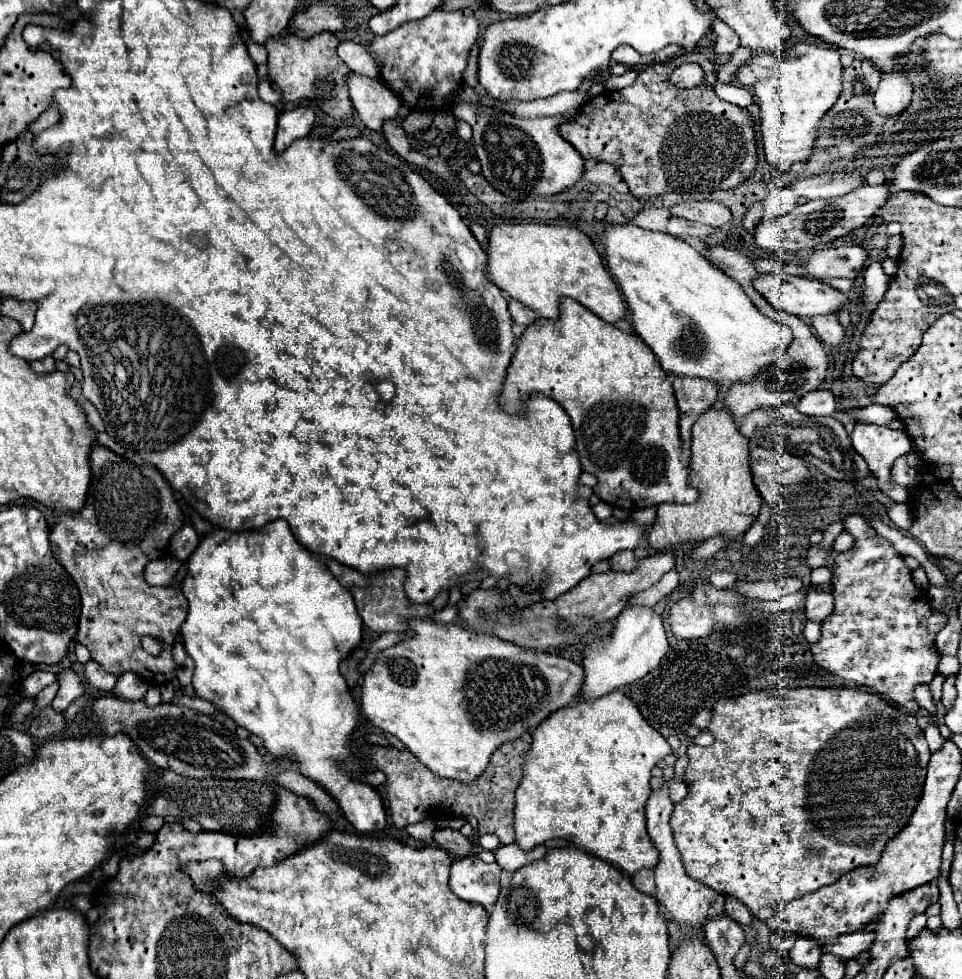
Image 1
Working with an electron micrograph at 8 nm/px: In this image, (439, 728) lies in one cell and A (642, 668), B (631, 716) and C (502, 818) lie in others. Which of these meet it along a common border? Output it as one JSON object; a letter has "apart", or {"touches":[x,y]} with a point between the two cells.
{"A":{"touches":[584,681]},"B":{"touches":[556,710]},"C":{"touches":[458,779]}}

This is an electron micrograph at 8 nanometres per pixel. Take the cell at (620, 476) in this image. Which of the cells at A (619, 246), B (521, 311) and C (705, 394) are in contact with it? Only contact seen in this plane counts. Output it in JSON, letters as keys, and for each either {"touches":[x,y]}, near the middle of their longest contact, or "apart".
{"A":{"touches":[652,352]},"B":{"touches":[532,321]},"C":{"touches":[678,419]}}

